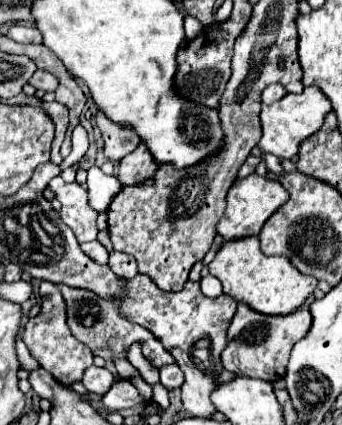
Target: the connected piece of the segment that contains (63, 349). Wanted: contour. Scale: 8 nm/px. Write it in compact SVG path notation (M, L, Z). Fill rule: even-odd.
M42 282L40 284L40 298L42 298L40 314L26 322L24 332L22 332L22 340L24 340L26 348L30 350L30 354L34 356L34 360L44 370L48 370L60 384L72 386L74 382L80 382L84 370L94 364L94 354L92 354L92 350L88 350L88 346L84 346L82 342L78 342L72 336L72 332L66 324L66 306L64 306L64 298L60 294L60 288L52 282Z

